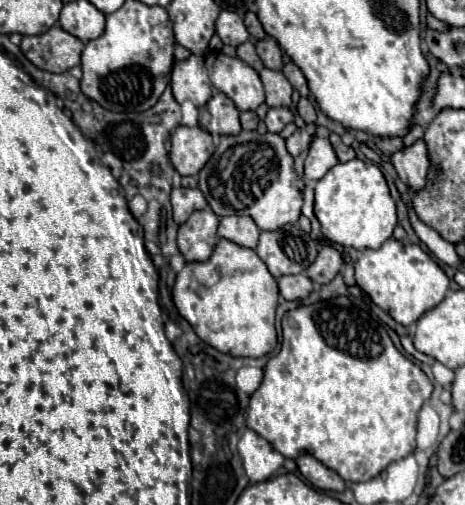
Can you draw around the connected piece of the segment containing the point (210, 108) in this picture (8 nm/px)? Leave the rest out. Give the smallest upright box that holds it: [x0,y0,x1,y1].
[200,93,240,135]

